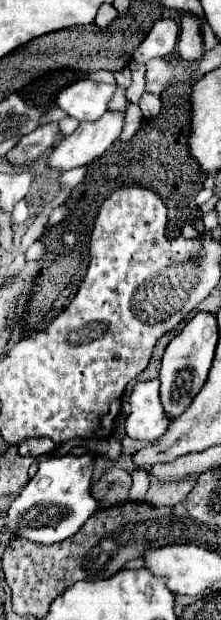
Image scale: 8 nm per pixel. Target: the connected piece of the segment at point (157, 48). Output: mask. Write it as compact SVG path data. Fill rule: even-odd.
M158 19L152 25L152 29L146 33L144 41L132 53L132 61L128 63L128 67L134 69L136 65L144 65L154 57L170 55L176 49L178 35L180 35L180 27L176 19Z

